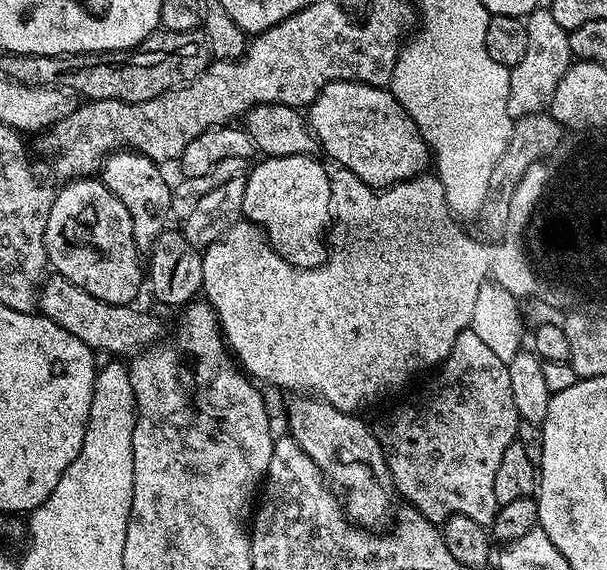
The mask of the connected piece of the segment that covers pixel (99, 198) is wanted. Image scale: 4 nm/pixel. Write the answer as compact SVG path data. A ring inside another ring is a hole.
M96 176L68 180L61 186L64 187L55 191L52 200L50 220L46 220L46 248L51 269L90 292L90 296L106 300L106 304L135 303L140 286L142 290L145 285L146 270L132 235L126 204Z

